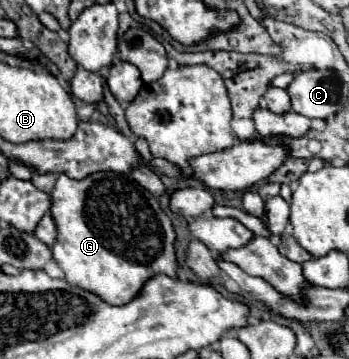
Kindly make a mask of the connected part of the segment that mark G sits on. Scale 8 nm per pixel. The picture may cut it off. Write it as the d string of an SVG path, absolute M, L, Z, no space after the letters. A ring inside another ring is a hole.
M113 171L91 173L85 179L59 175L55 189L51 191L51 215L57 225L57 239L51 247L53 259L65 271L67 281L87 291L95 291L101 299L107 299L107 303L123 305L131 301L143 283L157 273L177 277L177 259L173 247L175 231L171 219L161 209L157 197L129 175L119 175Z

